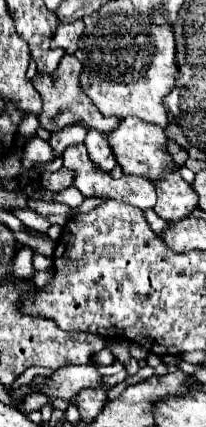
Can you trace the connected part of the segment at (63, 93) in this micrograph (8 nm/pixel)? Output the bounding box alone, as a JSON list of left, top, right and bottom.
[32,54,120,132]

